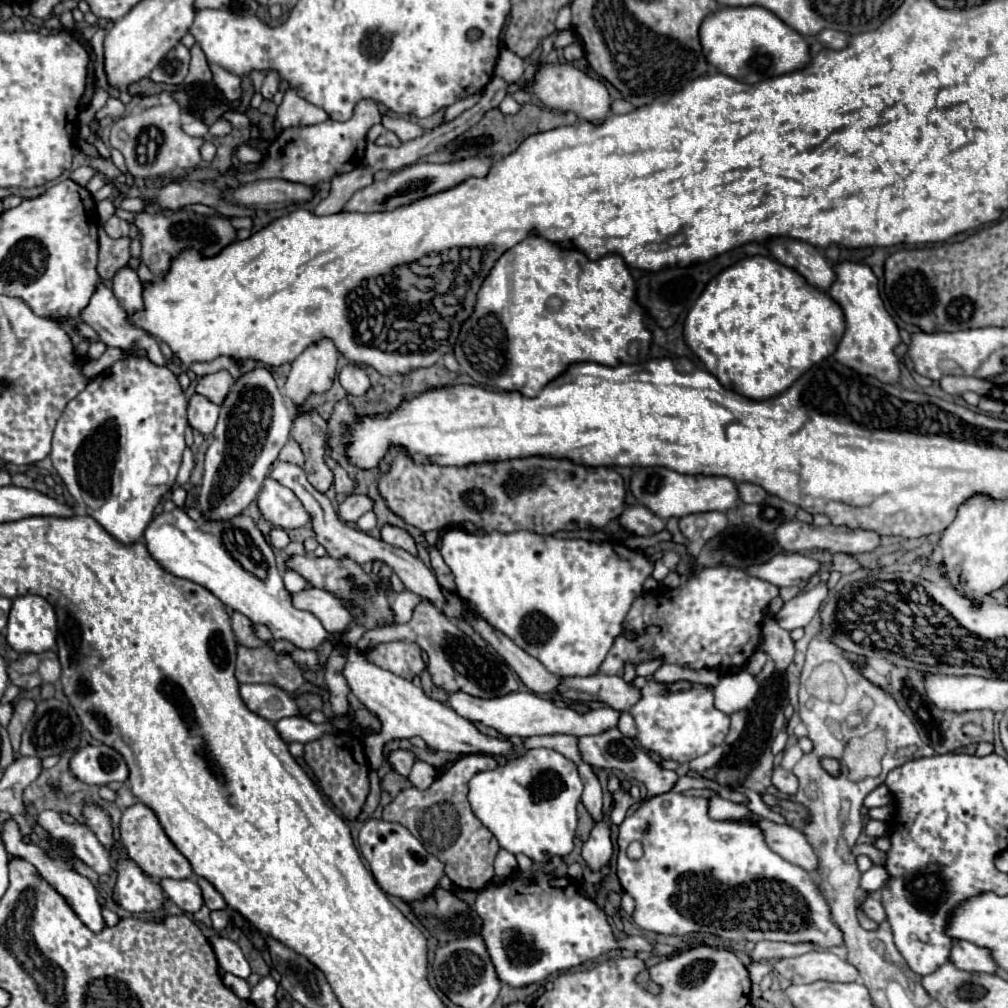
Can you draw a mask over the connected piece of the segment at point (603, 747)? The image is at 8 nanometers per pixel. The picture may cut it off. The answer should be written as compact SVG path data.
M608 728L606 732L594 734L594 736L582 736L582 738L578 738L578 748L580 748L582 758L590 766L602 768L602 770L618 770L624 776L634 778L640 784L644 784L646 792L648 792L648 798L668 792L672 788L672 784L676 782L676 778L678 778L676 772L658 766L642 748L636 748L636 744L630 738L626 738L618 728Z

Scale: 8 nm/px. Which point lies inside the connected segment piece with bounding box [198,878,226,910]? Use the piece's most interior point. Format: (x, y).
(212, 899)

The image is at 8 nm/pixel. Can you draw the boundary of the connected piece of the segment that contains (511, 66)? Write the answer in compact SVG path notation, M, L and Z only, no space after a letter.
M502 48L500 56L498 56L498 62L496 62L494 76L504 78L506 82L516 82L516 80L522 78L522 74L524 74L524 60L520 60L508 48Z

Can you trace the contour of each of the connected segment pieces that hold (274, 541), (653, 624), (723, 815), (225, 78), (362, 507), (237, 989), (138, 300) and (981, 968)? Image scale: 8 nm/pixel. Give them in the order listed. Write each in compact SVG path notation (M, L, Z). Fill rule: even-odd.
M272 528L270 534L268 534L268 540L270 540L272 548L286 548L288 542L290 542L288 534L282 528Z
M730 566L696 572L680 588L666 590L664 606L660 608L656 606L656 590L646 592L634 600L624 620L624 628L630 628L636 638L626 640L624 636L618 636L600 666L600 674L622 676L624 662L638 664L654 654L664 654L664 662L688 668L714 668L718 672L738 670L758 650L760 620L768 602L776 596L778 588L774 588L774 584L766 584L766 580L758 580L756 576Z
M710 798L710 816L714 820L742 820L742 818L754 818L758 820L756 814L752 814L744 804L734 804L722 798Z
M210 64L212 76L214 76L214 84L218 86L218 90L224 94L224 98L228 102L236 102L242 98L242 86L240 86L240 78L228 70L224 70L218 64Z
M352 494L340 504L338 516L342 522L356 522L368 510L372 510L372 500L360 494Z
M226 972L224 974L224 986L230 988L238 998L244 998L244 1000L250 998L250 986L248 986L246 978L240 978L240 976L234 976L234 974Z
M130 264L116 270L112 278L112 290L128 314L142 308L142 282Z
M966 940L956 942L952 946L952 954L950 960L954 960L954 964L960 970L972 970L972 972L988 972L994 974L998 970L998 964L992 956L992 952L988 948L970 944Z

